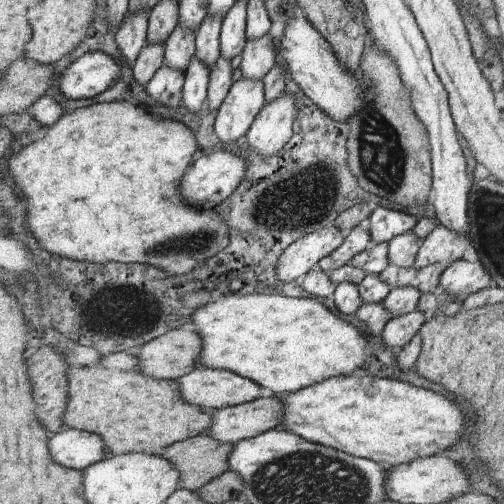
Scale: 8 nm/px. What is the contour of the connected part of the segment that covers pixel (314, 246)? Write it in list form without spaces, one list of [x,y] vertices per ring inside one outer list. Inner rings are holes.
[[[334,224],[328,225],[316,232],[310,232],[308,236],[296,240],[286,251],[283,252],[284,260],[280,260],[280,280],[282,282],[297,282],[308,274],[322,258],[334,252],[344,242],[344,234],[340,232],[340,228],[336,228]]]

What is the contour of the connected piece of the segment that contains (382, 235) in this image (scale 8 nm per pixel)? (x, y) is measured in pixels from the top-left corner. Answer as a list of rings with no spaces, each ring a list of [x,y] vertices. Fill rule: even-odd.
[[[378,206],[373,207],[365,225],[372,242],[380,244],[380,242],[389,242],[395,236],[411,231],[416,223],[414,214]]]

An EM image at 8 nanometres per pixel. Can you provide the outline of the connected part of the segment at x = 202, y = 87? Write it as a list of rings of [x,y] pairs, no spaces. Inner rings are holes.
[[[195,55],[192,56],[192,60],[185,70],[182,89],[181,99],[186,110],[196,113],[202,108],[207,97],[210,71],[211,68],[208,68],[204,62],[200,62]]]

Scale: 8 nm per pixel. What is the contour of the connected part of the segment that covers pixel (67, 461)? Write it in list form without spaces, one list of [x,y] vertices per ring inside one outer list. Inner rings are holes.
[[[60,430],[52,436],[52,456],[66,468],[88,468],[100,460],[106,460],[102,436],[86,430]]]

